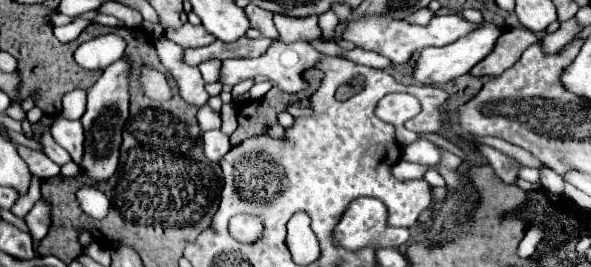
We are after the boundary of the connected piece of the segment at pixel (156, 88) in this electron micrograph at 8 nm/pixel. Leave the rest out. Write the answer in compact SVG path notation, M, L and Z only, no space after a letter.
M144 66L142 68L142 86L144 86L144 94L152 100L168 100L172 96L172 90L168 86L168 78L158 72L156 68L150 68L150 66Z

